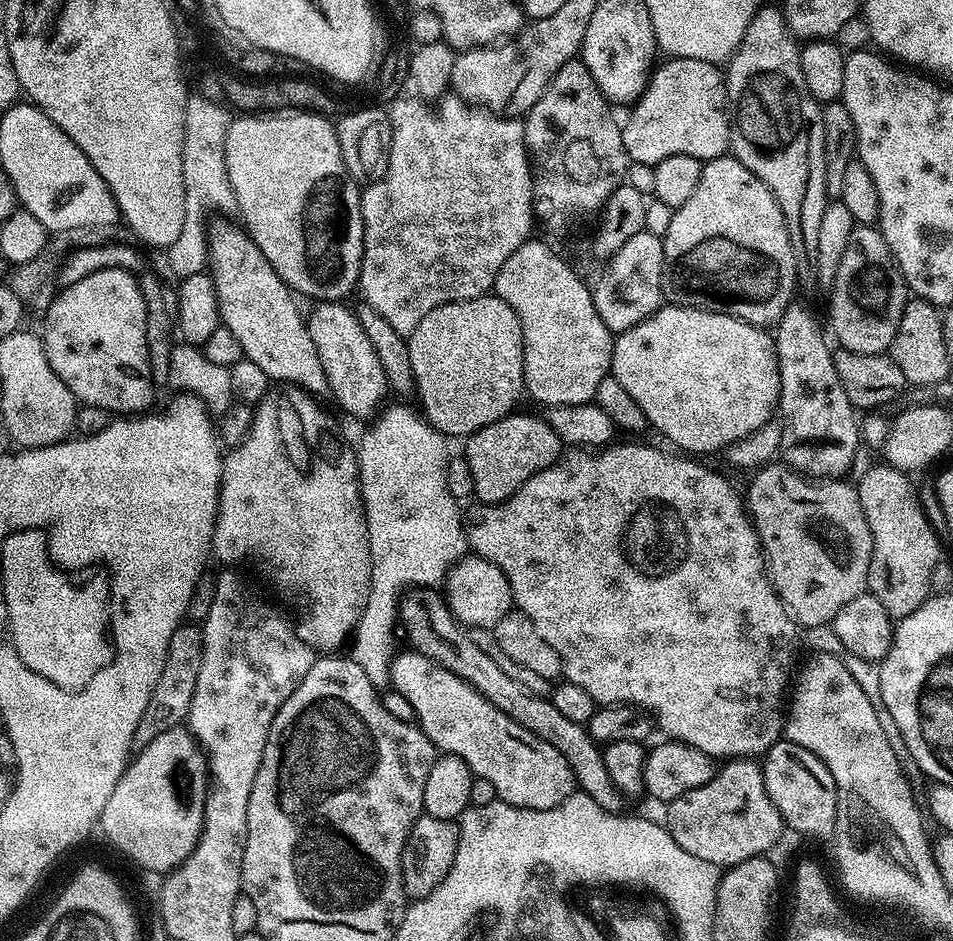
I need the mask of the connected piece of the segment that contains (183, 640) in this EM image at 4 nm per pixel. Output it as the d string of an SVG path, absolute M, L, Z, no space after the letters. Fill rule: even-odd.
M187 626L176 628L168 643L162 674L159 675L155 683L150 702L147 703L146 710L142 712L141 721L138 722L138 727L134 732L132 747L135 751L140 751L152 742L158 734L179 727L187 719L194 689L198 682L198 673L201 669L202 648L203 635L201 633L192 634Z

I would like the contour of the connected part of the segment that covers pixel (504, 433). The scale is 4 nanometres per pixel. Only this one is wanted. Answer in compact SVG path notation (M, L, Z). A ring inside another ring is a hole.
M509 414L498 422L490 422L488 426L482 426L477 432L463 441L462 455L466 462L470 462L470 474L474 474L474 496L480 504L500 504L501 501L512 496L523 484L535 474L550 466L559 458L562 445L558 434L547 419L536 416L516 416Z

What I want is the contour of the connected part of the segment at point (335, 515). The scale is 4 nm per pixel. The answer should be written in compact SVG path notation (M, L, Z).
M281 383L279 386L269 387L269 390L255 405L252 413L252 425L246 438L240 444L231 449L232 452L223 457L220 466L220 500L216 506L216 524L212 528L211 551L224 566L236 566L232 564L245 564L256 572L261 572L270 583L276 587L276 592L292 604L296 611L294 619L296 635L300 640L313 650L328 654L340 643L349 639L350 633L355 629L357 622L362 618L362 610L366 610L366 602L372 585L372 559L368 549L368 527L364 517L364 499L360 497L360 465L358 452L340 437L340 428L336 420L319 404L313 393L306 392L292 383Z

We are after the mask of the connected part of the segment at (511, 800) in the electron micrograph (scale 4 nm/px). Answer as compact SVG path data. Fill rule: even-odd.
M404 650L401 656L400 653L393 655L391 687L398 694L402 694L402 698L406 698L410 706L414 706L418 727L432 739L437 749L441 753L462 758L462 762L470 766L473 776L487 778L503 803L530 810L550 810L566 802L566 798L570 798L577 791L576 779L566 758L562 758L562 754L558 754L558 750L554 750L550 742L538 738L538 734L526 730L526 726L518 726L518 722L502 714L498 706L482 698L478 690L462 682L458 674L430 662L430 658L411 650Z

